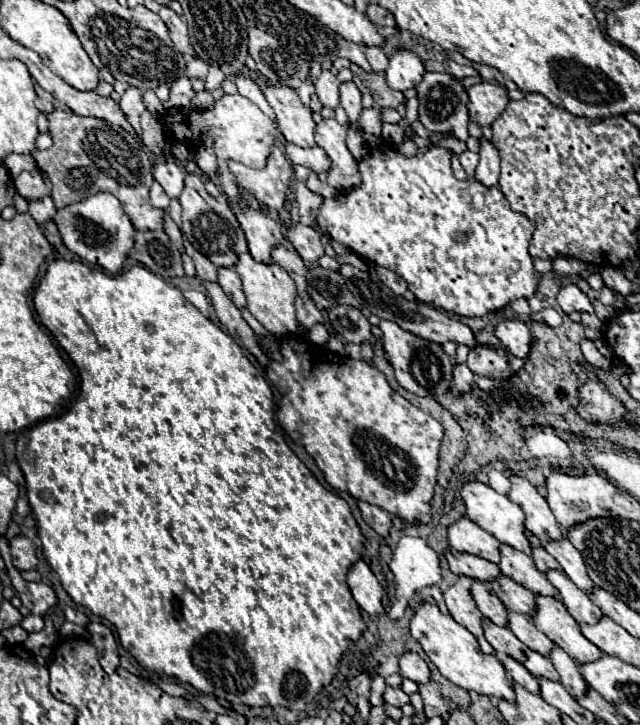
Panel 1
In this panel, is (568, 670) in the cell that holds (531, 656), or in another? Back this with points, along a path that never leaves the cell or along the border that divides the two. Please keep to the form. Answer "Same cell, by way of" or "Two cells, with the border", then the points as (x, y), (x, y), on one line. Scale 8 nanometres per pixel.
Two cells, with the border (547, 656), (547, 658), (552, 662), (552, 665), (556, 668), (557, 674), (559, 675), (559, 681)

